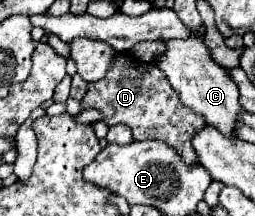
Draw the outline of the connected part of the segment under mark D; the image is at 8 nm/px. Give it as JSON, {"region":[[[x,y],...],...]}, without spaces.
{"region":[[[118,55],[104,79],[88,83],[82,107],[98,109],[104,115],[106,125],[128,125],[134,141],[162,139],[174,149],[180,149],[180,157],[184,157],[184,161],[196,161],[196,153],[192,153],[192,145],[188,145],[188,133],[194,133],[200,125],[204,125],[204,119],[180,103],[178,93],[172,89],[164,71],[160,71],[156,63],[142,63],[128,55]]]}

